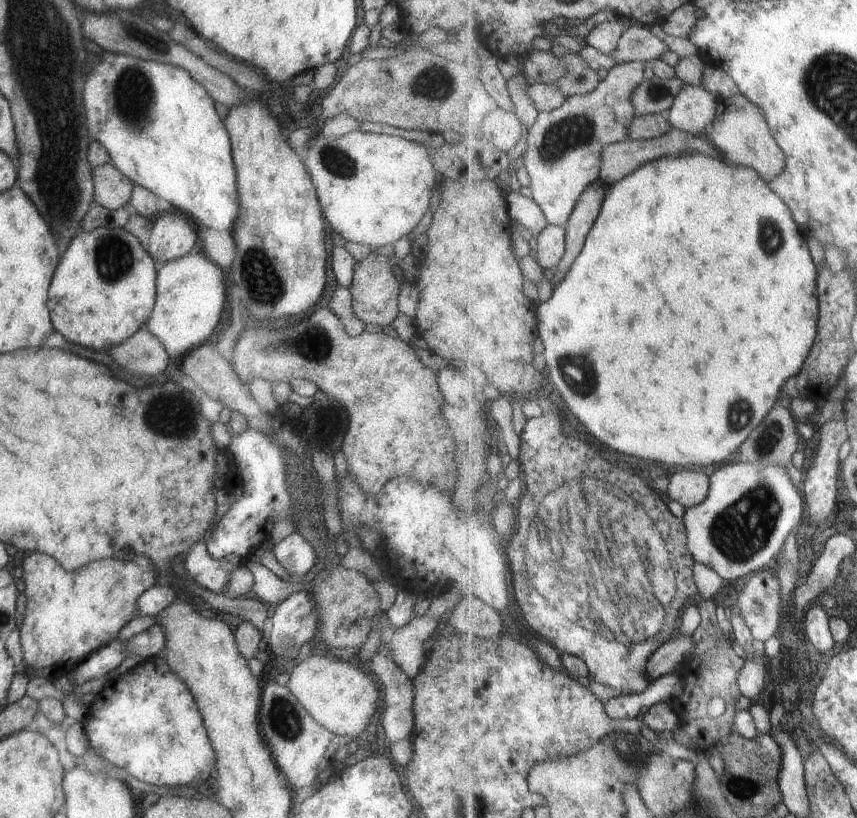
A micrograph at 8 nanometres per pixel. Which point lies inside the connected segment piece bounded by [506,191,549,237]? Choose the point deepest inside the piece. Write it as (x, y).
(526, 211)

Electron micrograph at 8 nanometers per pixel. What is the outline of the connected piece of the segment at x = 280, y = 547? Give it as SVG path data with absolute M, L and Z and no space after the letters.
M295 530L281 542L277 542L270 551L288 575L295 580L301 580L316 562L312 544Z

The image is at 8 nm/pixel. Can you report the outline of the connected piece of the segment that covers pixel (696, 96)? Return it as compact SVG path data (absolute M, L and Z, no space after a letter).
M685 84L668 112L668 120L677 129L703 137L718 114L717 99L703 85Z

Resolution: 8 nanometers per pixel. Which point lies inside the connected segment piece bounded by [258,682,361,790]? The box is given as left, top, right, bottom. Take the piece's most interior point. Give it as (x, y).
(300, 747)

